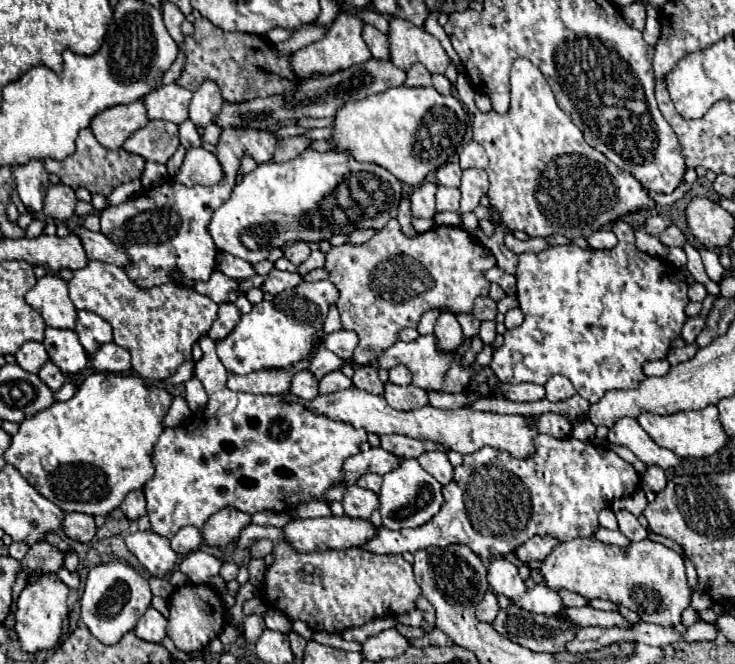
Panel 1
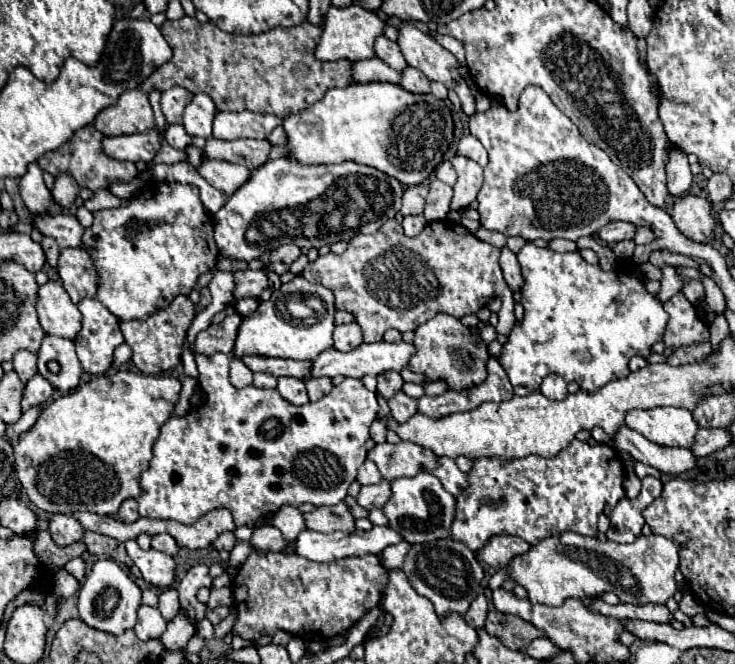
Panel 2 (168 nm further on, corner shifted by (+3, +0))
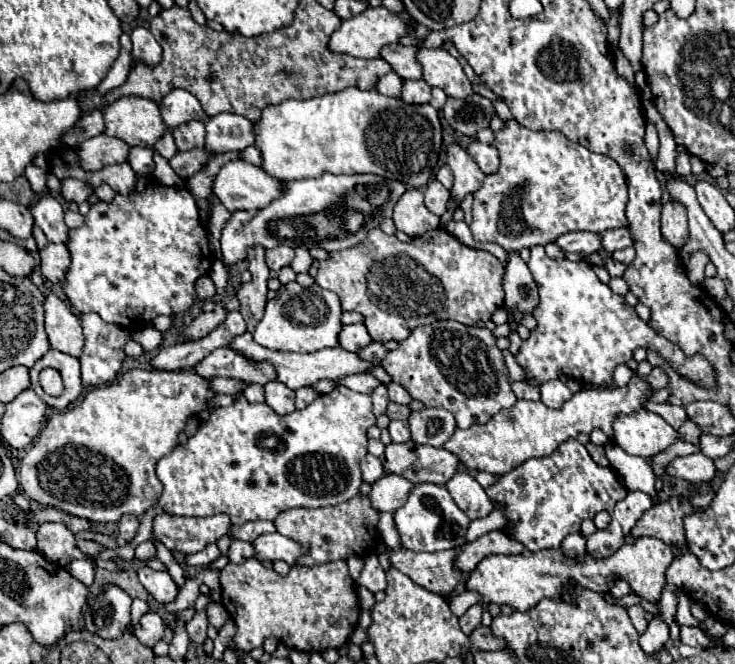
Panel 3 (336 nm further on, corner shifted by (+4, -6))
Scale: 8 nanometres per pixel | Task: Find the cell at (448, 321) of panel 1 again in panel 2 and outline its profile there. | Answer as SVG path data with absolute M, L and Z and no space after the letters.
M437 313L433 319L419 325L415 329L413 347L417 353L413 353L409 359L409 369L413 373L421 373L425 383L445 381L447 389L471 389L473 385L481 385L481 381L487 379L487 361L491 357L487 345L481 345L479 335L471 333L469 327L461 325L459 319L447 313Z

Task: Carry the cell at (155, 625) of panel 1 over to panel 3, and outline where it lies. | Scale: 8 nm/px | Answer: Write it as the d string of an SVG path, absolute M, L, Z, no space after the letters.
M148 611L142 615L142 619L132 627L132 633L138 637L142 645L154 647L162 637L164 637L164 621L160 619L158 613Z

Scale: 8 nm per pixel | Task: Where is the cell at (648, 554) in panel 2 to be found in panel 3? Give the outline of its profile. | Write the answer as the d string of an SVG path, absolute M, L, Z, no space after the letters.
M640 537L636 543L626 543L614 555L604 559L594 559L588 553L584 557L572 559L560 547L520 555L490 555L482 559L472 571L470 579L466 581L466 589L478 591L486 603L506 603L516 611L528 611L536 607L542 599L572 601L576 589L608 593L616 579L624 579L638 597L656 603L660 601L662 589L666 587L664 573L672 559L672 549L654 537Z

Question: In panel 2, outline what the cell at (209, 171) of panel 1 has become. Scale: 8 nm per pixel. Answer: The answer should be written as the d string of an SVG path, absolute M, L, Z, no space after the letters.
M203 161L199 167L199 173L209 181L209 185L223 191L225 195L231 195L249 179L251 171L247 171L247 167L239 163Z

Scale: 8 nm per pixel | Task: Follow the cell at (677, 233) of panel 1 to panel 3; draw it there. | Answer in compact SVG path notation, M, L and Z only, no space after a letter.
M622 227L622 229L616 229L616 231L604 231L602 243L604 243L604 251L612 253L616 249L626 249L626 247L634 245L634 239L630 235L630 229Z

